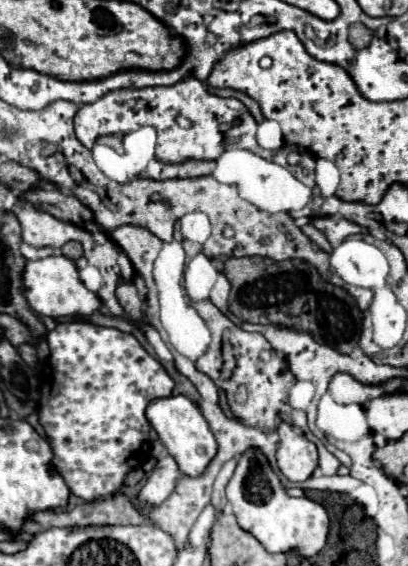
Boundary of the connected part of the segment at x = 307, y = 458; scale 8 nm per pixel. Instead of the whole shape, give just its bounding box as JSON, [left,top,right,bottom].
[277,423,317,481]

